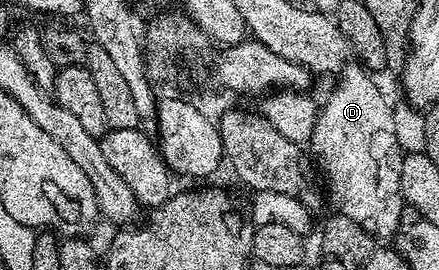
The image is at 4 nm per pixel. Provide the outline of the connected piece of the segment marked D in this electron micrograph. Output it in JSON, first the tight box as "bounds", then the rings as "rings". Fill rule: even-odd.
{"bounds":[309,62,405,241],"rings":[[[360,62],[346,63],[337,78],[335,89],[318,110],[309,151],[325,179],[324,183],[322,177],[323,185],[336,212],[353,219],[373,237],[387,241],[400,228],[401,209],[405,204],[399,181],[403,151],[397,143],[395,115]]]}

